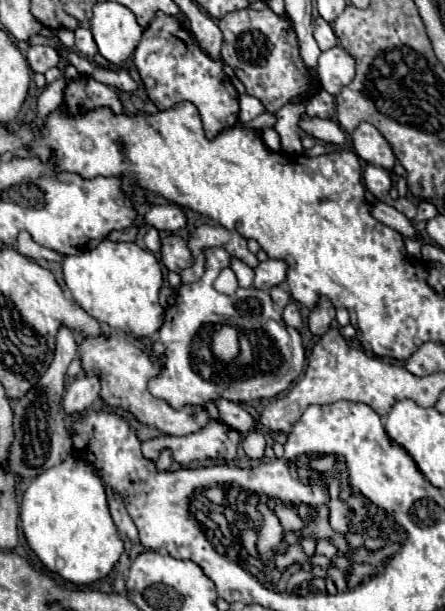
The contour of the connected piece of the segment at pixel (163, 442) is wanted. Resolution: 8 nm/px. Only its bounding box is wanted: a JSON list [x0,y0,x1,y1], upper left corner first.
[143,420,239,464]

